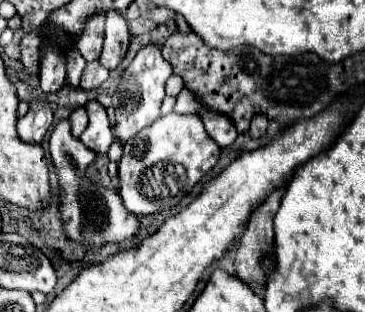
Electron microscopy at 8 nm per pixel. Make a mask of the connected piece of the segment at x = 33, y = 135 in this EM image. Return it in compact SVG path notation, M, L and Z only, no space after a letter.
M31 103L27 115L17 123L17 133L27 143L41 143L47 129L53 125L53 111L49 103Z

